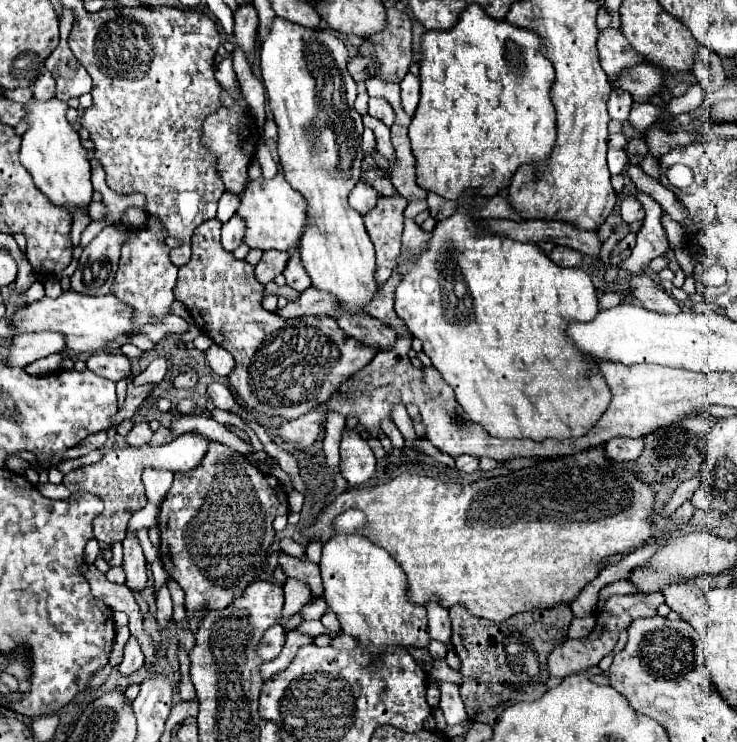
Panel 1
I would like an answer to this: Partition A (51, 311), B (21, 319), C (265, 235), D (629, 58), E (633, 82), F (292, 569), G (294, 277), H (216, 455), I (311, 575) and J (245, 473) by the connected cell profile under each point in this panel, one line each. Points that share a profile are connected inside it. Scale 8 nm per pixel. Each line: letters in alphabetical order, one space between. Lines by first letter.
A B
C
D
E
F I
G
H J

